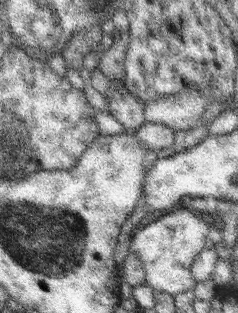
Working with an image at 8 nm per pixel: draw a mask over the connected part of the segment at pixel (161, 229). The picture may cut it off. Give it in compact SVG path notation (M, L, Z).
M178 206L152 223L143 227L138 226L131 234L127 250L139 257L145 276L145 285L153 292L165 293L172 297L191 292L195 284L189 267L205 247L208 228L207 223L201 218L195 217Z

